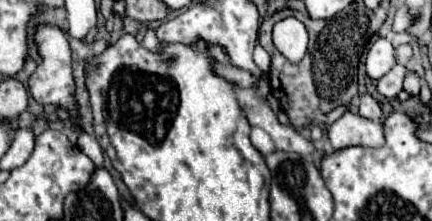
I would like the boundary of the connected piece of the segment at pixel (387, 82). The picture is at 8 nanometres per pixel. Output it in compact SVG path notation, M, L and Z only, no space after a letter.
M396 64L384 78L380 78L380 80L376 82L376 90L378 90L382 96L386 96L388 100L392 100L392 98L396 98L398 92L402 90L402 80L404 80L404 76L406 76L406 68L400 66L400 64Z

